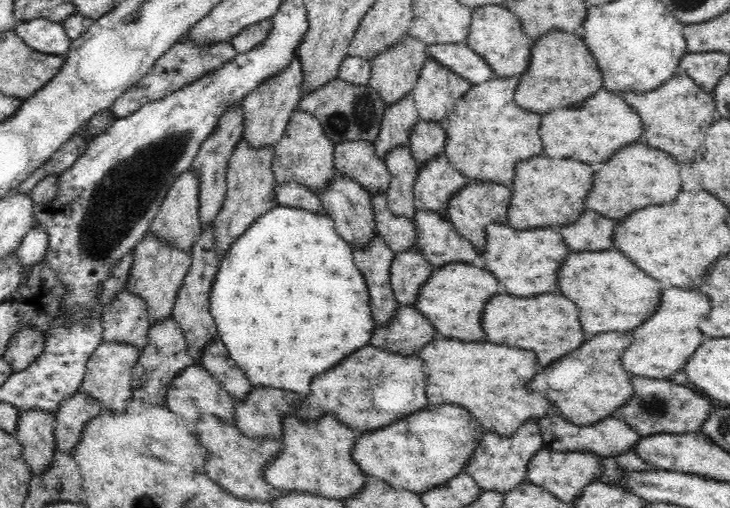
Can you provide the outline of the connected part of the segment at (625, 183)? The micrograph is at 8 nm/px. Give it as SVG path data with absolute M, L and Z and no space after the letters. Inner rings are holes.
M640 140L615 150L610 158L594 167L593 180L585 208L615 221L645 206L674 202L682 192L678 161Z

